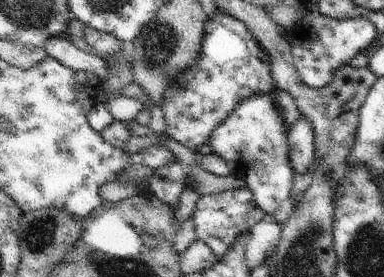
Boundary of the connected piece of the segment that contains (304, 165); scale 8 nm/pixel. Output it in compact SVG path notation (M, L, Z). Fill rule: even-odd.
M301 116L297 123L293 123L288 133L289 161L295 174L311 173L310 168L314 163L314 141L311 121Z

